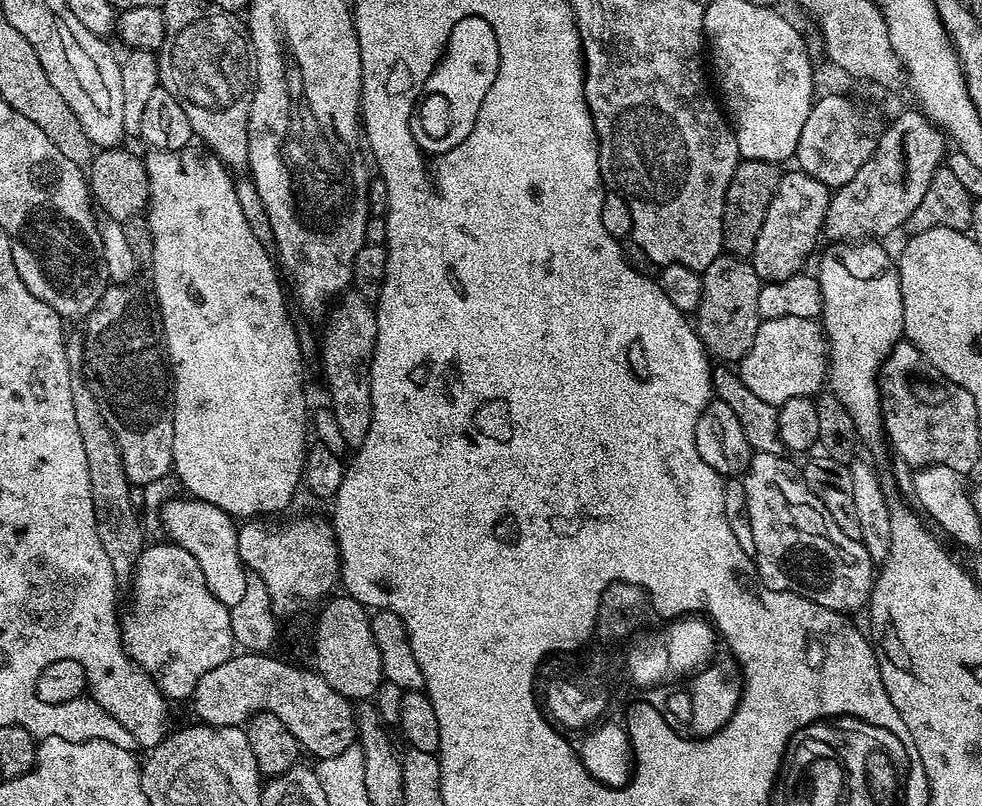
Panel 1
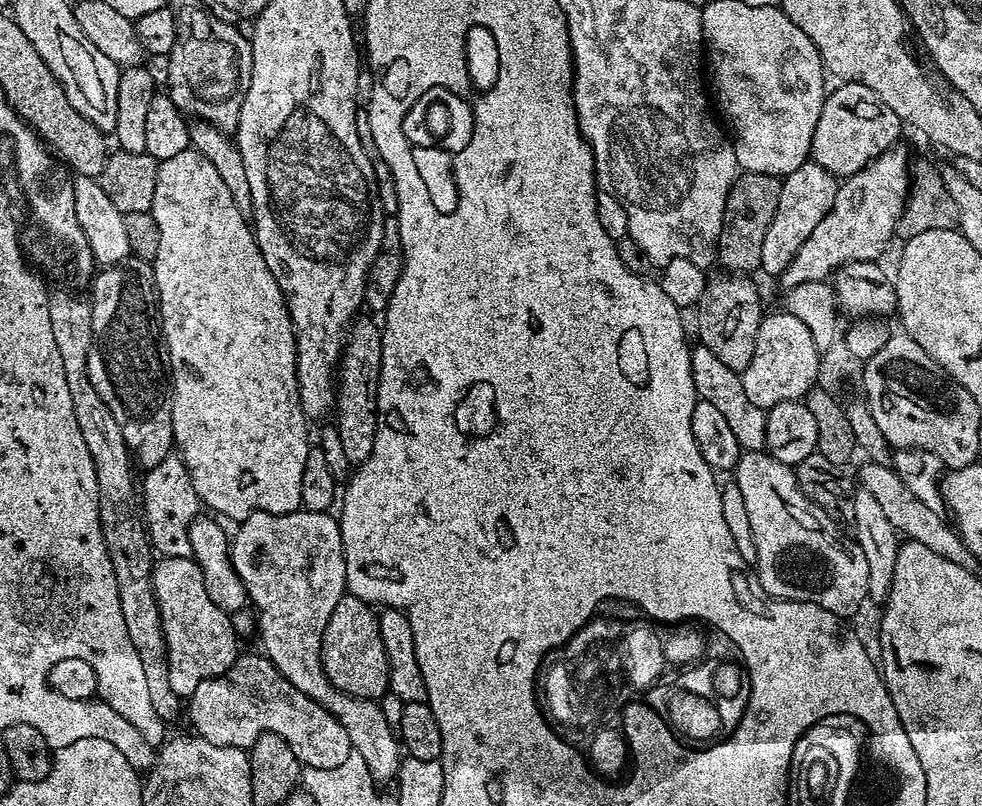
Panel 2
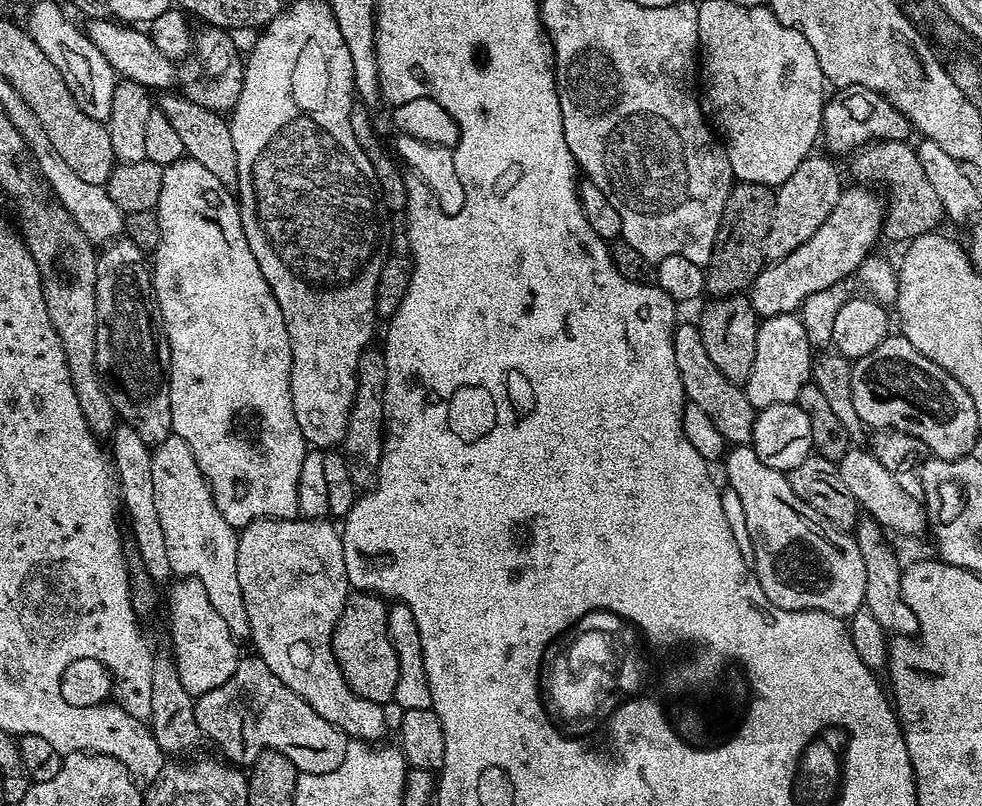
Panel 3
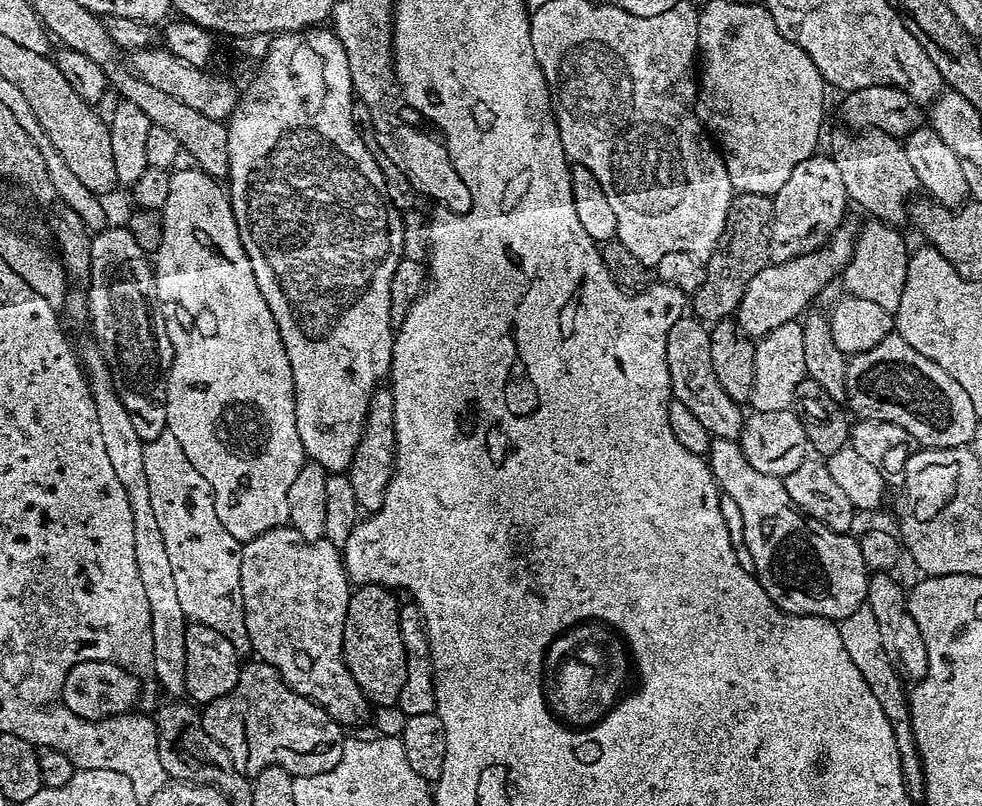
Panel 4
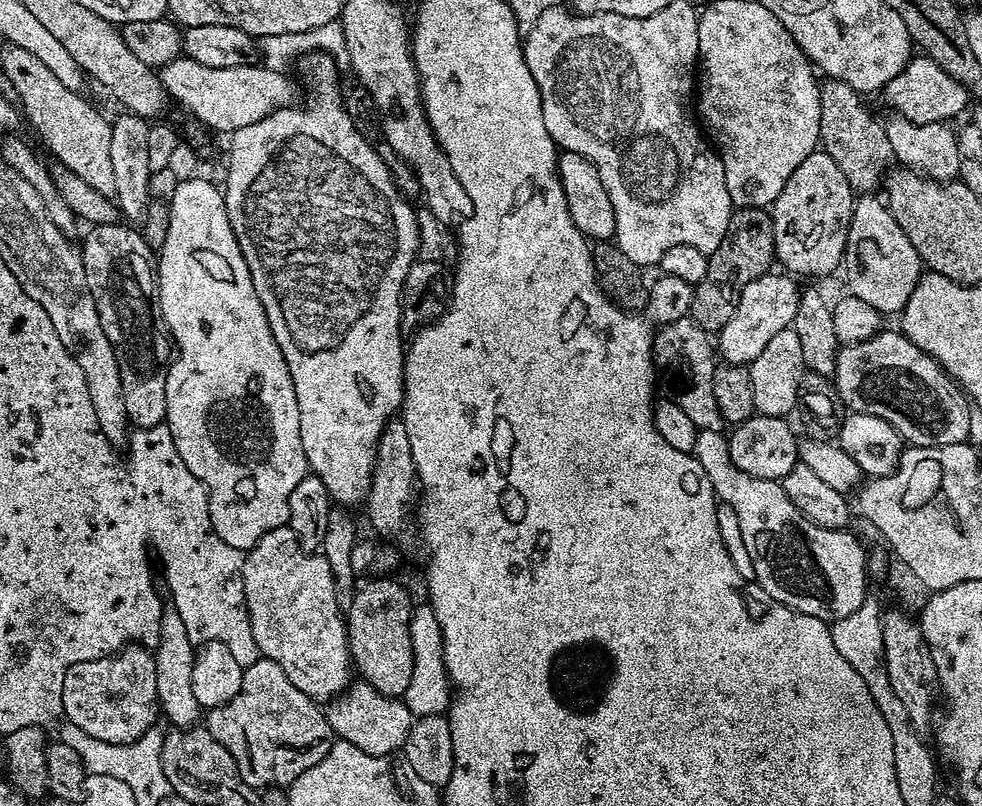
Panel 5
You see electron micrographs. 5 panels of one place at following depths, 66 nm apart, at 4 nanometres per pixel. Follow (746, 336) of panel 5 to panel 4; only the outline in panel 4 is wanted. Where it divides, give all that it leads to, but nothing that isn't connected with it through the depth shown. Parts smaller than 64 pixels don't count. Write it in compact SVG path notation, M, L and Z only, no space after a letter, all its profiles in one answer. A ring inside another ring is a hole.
M848 226L837 228L827 244L816 252L807 252L793 260L781 264L769 262L754 278L750 278L750 286L746 286L746 294L742 294L742 302L734 313L735 323L739 331L749 338L759 338L770 334L770 330L778 330L791 320L799 321L809 311L812 299L831 282L841 275L851 262L852 251L855 250L857 233Z

